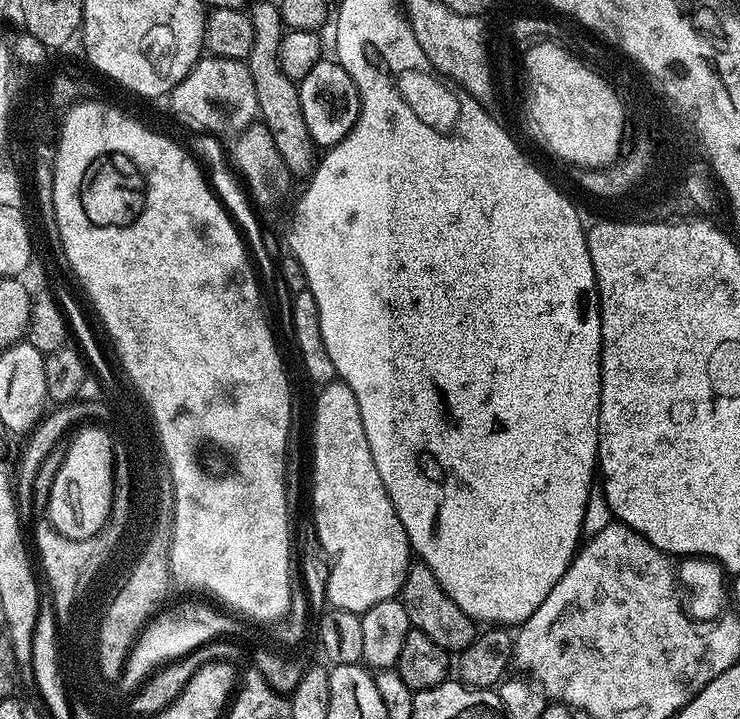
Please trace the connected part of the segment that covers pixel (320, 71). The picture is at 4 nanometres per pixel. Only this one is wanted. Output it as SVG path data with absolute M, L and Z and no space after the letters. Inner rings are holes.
M321 58L310 70L310 74L299 81L298 87L302 118L306 118L306 130L310 130L312 141L327 150L346 138L360 116L360 95L350 74L346 74L346 70L335 59Z

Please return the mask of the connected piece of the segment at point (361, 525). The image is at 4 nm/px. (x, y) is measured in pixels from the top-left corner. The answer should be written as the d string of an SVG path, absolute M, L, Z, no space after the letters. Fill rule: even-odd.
M337 378L331 384L325 384L320 388L320 410L310 413L312 420L312 513L310 519L316 525L317 538L324 544L328 552L331 568L329 570L327 586L327 603L334 608L350 610L363 614L370 610L370 606L378 606L378 602L397 599L400 595L400 588L410 567L410 545L406 538L406 530L402 530L402 522L386 494L386 486L382 486L382 477L378 474L378 466L374 466L374 454L370 454L370 442L366 442L366 430L362 430L362 414L358 414L358 402L354 399L354 390L346 386L344 381Z

